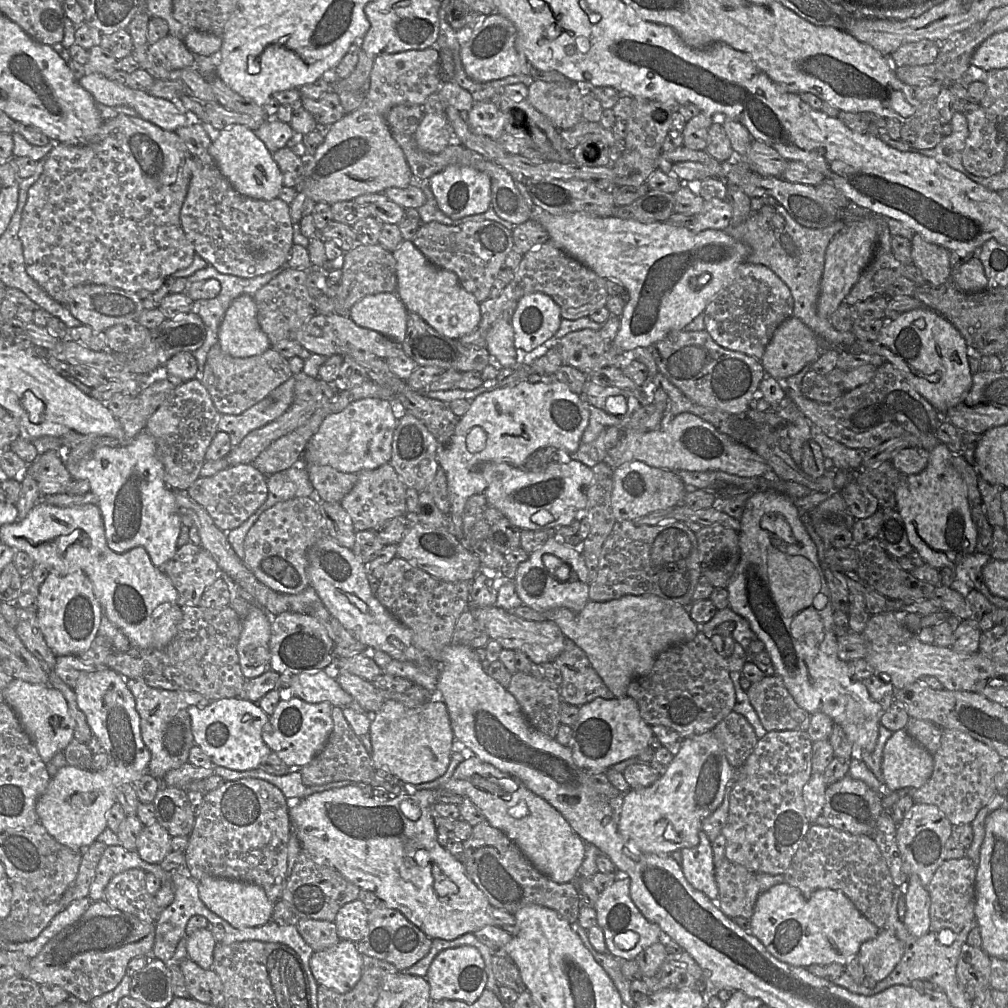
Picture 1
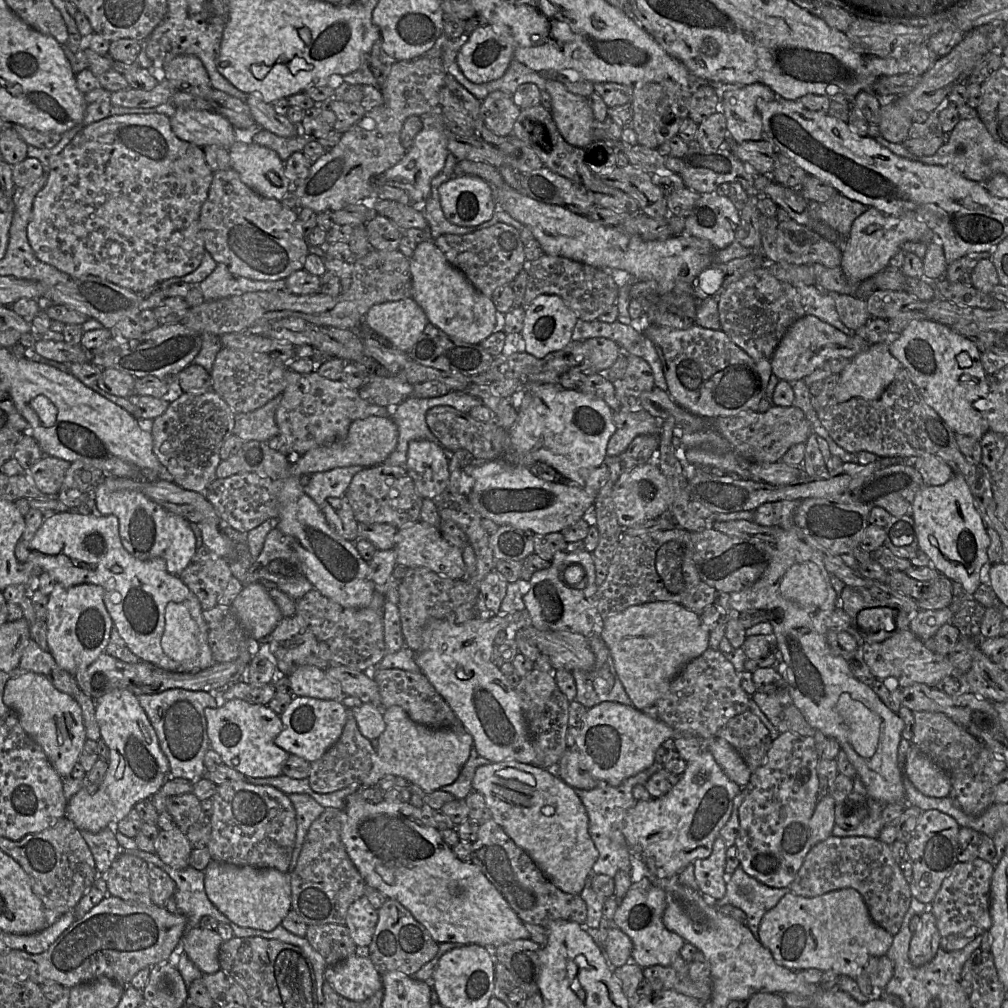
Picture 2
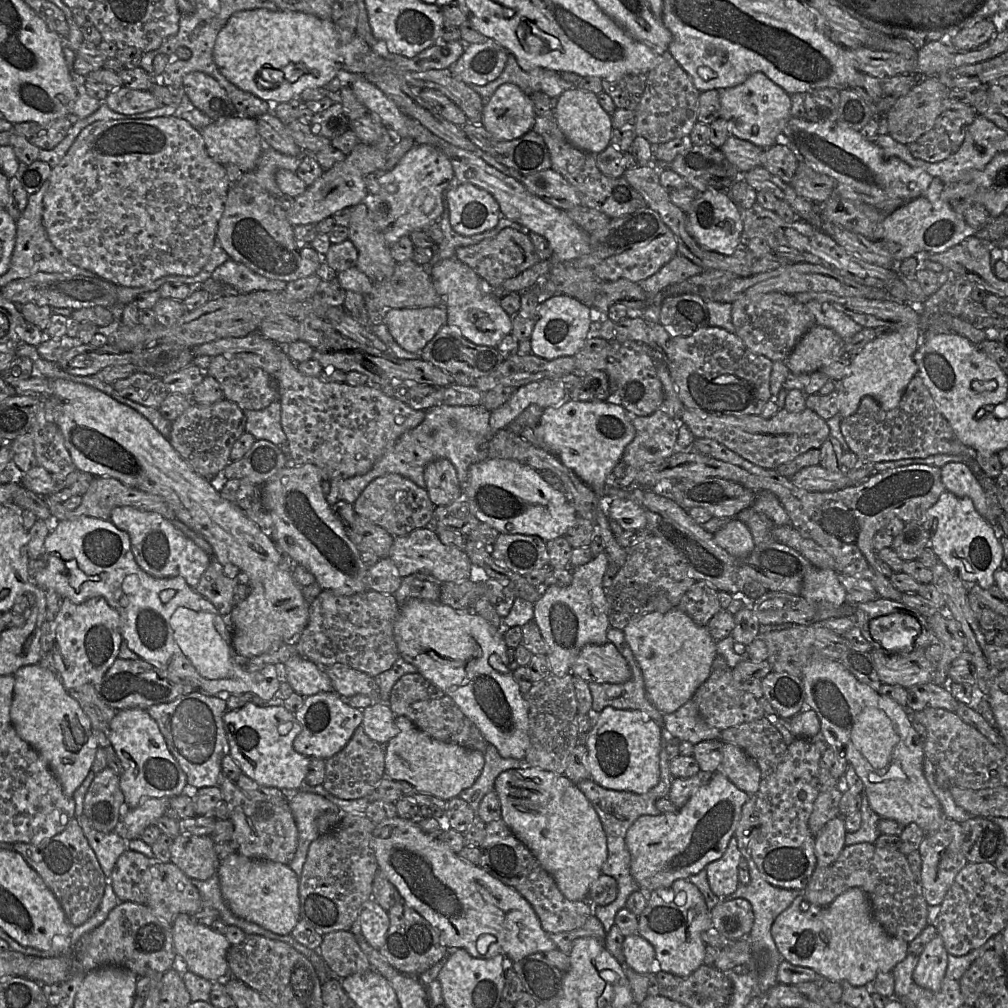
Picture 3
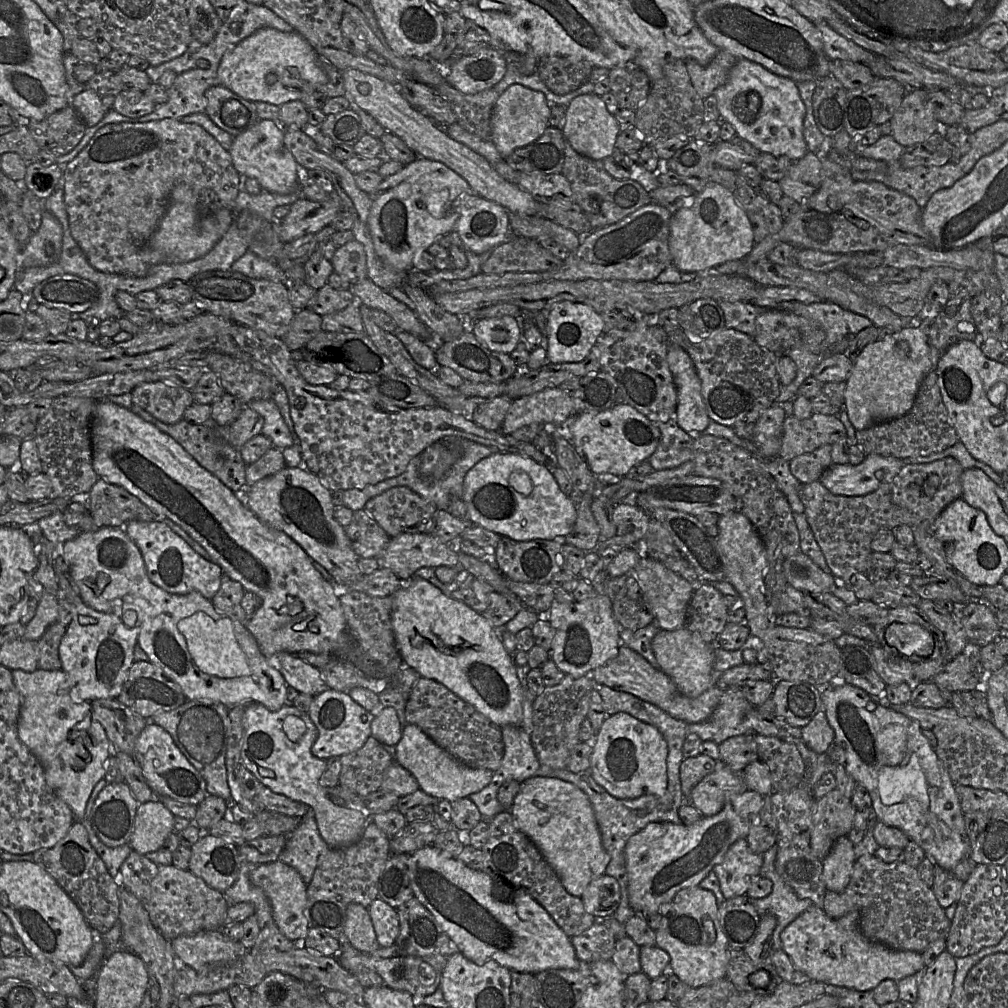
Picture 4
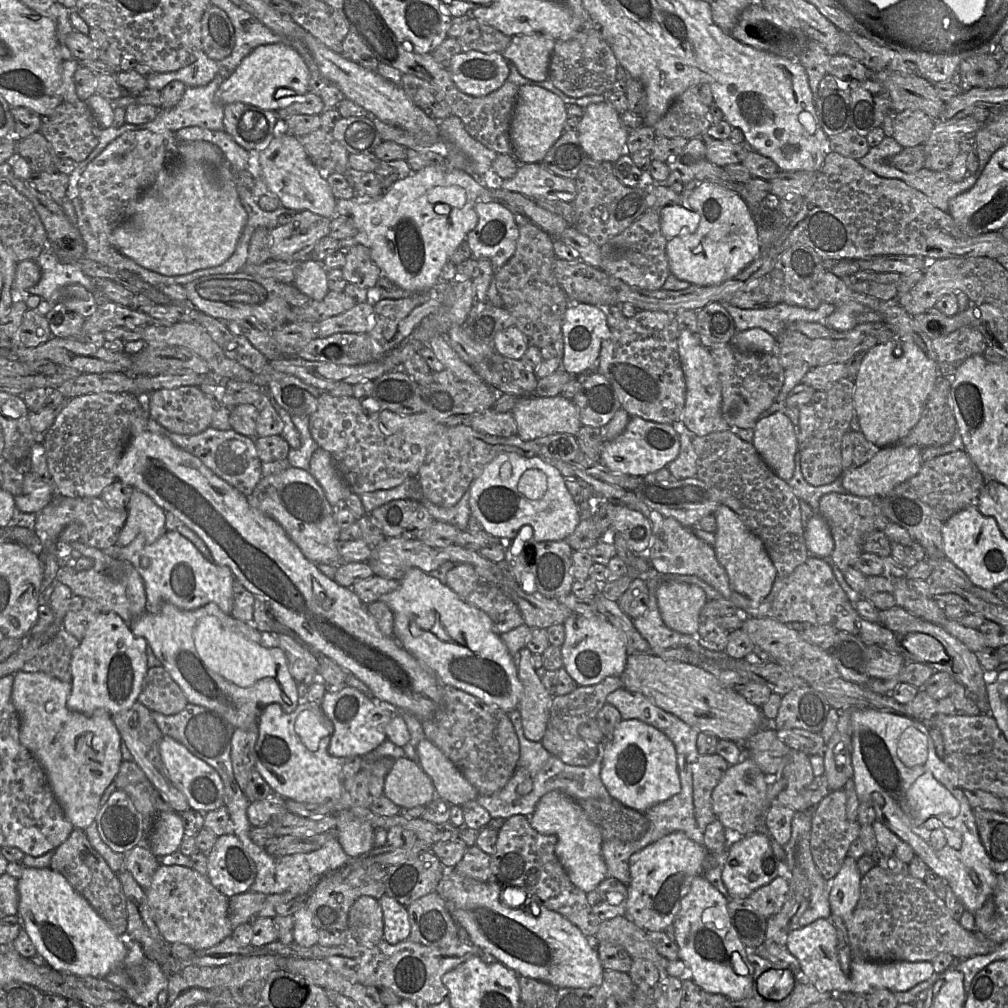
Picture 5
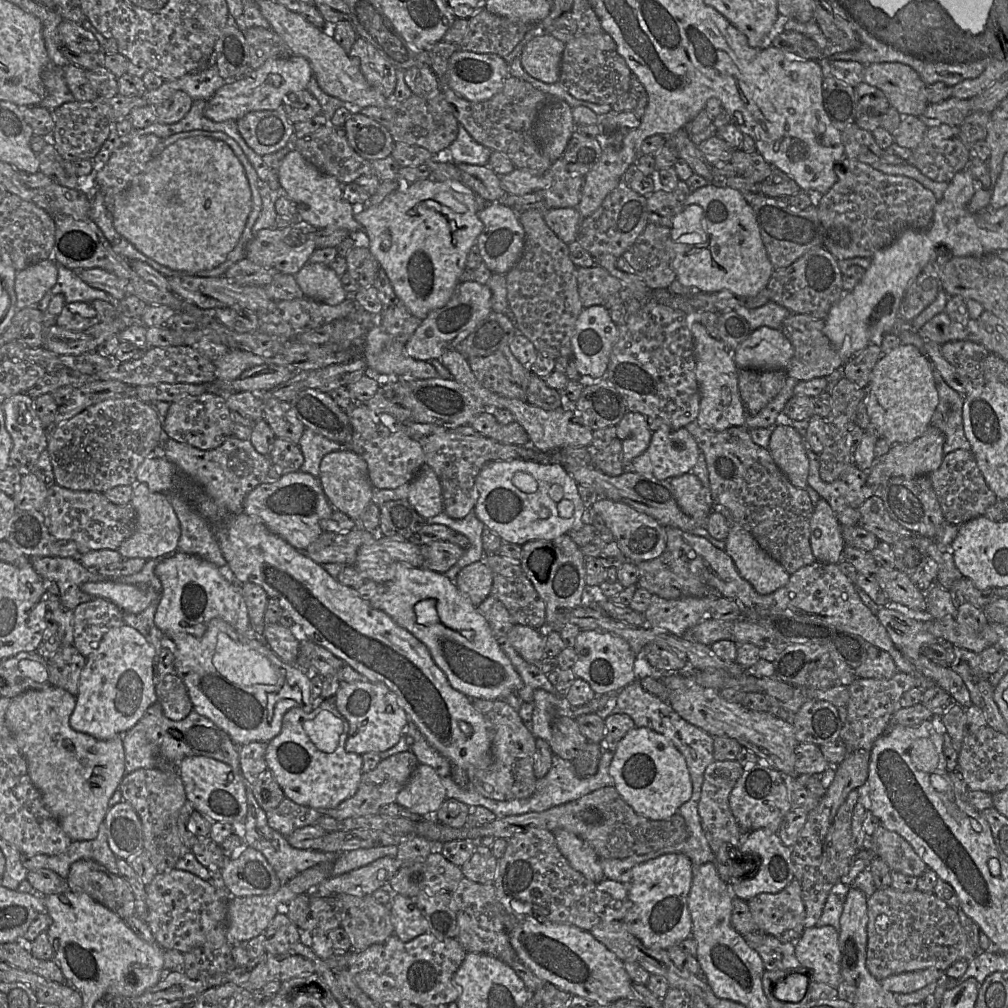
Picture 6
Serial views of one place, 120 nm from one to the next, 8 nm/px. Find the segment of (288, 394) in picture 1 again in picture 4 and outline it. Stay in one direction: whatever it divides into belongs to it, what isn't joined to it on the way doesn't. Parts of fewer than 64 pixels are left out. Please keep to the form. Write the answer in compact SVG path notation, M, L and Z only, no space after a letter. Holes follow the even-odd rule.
M272 399L255 400L247 406L263 417L264 424L261 434L268 437L275 448L282 450L294 444L290 430Z

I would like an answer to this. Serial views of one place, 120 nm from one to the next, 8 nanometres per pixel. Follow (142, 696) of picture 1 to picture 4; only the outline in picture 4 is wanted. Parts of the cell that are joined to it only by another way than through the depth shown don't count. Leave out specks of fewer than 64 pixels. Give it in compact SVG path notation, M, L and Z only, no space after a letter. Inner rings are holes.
M187 700L174 710L153 715L151 721L172 736L180 751L204 778L207 792L232 804L226 768L227 746L231 735L228 710L226 705L211 700Z

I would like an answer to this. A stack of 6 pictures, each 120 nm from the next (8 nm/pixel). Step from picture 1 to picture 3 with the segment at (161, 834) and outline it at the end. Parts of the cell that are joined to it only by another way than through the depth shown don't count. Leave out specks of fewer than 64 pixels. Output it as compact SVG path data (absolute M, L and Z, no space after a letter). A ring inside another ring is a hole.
M179 835L171 845L171 862L192 879L207 880L216 874L220 862L215 845L207 835Z

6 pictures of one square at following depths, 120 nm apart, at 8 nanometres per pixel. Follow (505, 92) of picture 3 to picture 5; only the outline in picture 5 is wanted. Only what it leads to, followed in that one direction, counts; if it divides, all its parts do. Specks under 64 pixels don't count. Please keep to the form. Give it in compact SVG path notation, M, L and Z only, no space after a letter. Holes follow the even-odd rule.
M520 86L511 118L510 139L519 164L541 163L563 133L567 105L556 94L538 86Z

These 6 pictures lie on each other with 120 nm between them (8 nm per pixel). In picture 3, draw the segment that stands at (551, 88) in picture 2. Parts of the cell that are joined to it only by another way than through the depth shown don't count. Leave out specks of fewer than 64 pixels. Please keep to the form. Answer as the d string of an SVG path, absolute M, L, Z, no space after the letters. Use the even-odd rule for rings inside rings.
M576 87L566 90L553 100L557 125L573 146L596 155L611 144L613 129L611 115L607 114L601 107L597 94Z

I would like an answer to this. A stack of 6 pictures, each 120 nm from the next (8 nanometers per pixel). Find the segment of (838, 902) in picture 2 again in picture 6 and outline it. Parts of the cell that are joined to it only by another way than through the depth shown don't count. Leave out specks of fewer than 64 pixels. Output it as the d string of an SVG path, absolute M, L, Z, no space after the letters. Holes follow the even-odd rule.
M817 925L806 928L801 937L794 943L795 953L802 968L815 982L826 983L839 989L839 997L845 998L842 989L842 975L840 971L841 951L839 947L839 932L832 926ZM937 968L893 974L880 980L882 987L892 993L910 993L940 979L942 973Z

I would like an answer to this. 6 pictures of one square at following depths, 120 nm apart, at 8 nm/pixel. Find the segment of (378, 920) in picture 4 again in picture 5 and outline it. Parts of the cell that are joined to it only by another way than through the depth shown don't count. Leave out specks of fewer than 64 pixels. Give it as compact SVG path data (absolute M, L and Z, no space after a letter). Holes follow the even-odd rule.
M386 894L378 901L383 914L383 940L397 944L408 939L411 926L407 907Z

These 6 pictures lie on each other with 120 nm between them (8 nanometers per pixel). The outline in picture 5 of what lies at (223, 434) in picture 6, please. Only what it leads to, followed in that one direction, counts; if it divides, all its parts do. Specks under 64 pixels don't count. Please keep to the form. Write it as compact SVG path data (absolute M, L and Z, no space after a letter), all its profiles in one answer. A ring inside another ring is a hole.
M195 386L160 389L148 394L147 415L170 432L180 435L196 435L211 427L215 412L210 399Z

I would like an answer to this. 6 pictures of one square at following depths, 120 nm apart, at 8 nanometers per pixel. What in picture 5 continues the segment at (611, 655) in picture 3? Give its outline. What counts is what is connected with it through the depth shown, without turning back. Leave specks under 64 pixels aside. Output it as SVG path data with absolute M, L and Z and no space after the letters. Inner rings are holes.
M652 653L631 654L627 657L626 667L620 678L623 688L646 696L653 704L675 715L699 732L711 733L719 739L744 744L760 729L764 719L760 708L750 704L739 693L721 686L714 674L692 664L665 660Z

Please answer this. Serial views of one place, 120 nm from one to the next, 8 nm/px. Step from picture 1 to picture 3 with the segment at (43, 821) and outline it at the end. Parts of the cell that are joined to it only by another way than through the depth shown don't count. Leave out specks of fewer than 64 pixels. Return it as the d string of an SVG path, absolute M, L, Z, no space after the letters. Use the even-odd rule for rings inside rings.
M141 708L117 710L105 734L123 768L119 781L126 811L150 798L174 798L188 792L186 774L168 749L158 724L146 710Z

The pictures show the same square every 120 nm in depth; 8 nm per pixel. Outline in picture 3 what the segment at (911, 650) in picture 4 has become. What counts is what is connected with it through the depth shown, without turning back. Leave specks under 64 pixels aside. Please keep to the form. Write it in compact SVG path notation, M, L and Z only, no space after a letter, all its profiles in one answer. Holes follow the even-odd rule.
M899 613L875 618L869 624L871 636L886 651L905 651L912 648L921 630L918 620Z

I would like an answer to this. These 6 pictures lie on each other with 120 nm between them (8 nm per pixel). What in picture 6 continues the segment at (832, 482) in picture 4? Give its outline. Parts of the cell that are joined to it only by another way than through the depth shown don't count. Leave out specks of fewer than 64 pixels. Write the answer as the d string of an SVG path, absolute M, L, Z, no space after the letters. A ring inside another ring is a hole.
M930 426L913 442L892 446L867 472L867 484L879 487L893 477L913 478L934 472L945 456L944 443L944 434L937 427Z

